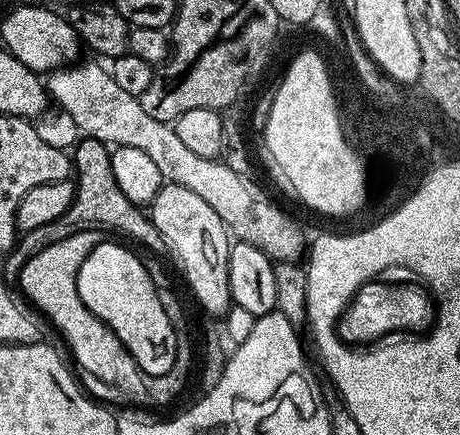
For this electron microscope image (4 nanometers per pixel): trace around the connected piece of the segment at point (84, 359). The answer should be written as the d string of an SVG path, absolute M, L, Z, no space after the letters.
M73 231L67 239L39 251L35 259L27 263L21 272L19 289L33 300L32 308L42 313L59 332L65 336L73 357L82 366L84 372L99 375L103 383L111 383L111 387L119 387L126 398L146 396L145 384L155 377L149 373L141 361L136 361L133 349L125 345L124 339L115 335L113 325L105 319L97 319L89 315L83 307L85 297L79 295L82 289L82 276L85 271L87 255L91 248L91 240L85 231Z

